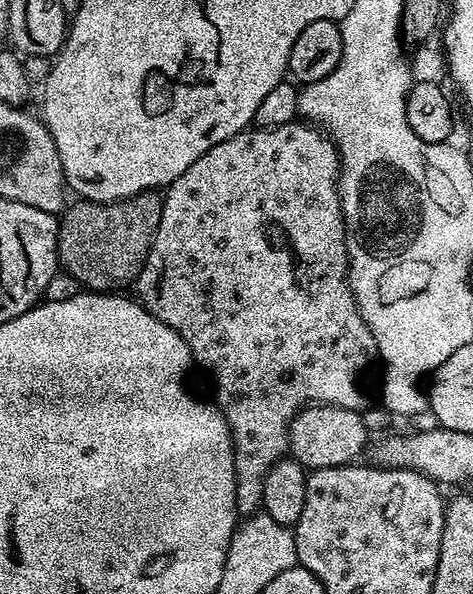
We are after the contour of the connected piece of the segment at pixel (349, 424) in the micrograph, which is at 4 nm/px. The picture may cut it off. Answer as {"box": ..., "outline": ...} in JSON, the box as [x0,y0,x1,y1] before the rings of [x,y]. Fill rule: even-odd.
{"box":[288,405,369,471],"outline":[[[307,405],[293,416],[289,425],[288,452],[293,460],[309,471],[356,462],[369,437],[369,429],[361,417],[364,416],[356,409],[344,409],[338,405]]]}

